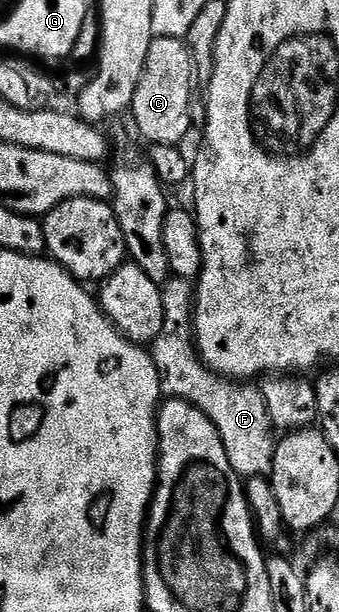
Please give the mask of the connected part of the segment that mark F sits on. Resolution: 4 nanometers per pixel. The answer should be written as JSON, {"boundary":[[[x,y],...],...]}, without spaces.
{"boundary":[[[171,276],[160,283],[160,287],[163,296],[163,328],[151,343],[151,353],[159,372],[162,395],[166,399],[182,398],[207,415],[223,440],[223,448],[227,448],[227,460],[231,460],[231,468],[235,468],[242,479],[268,475],[273,469],[275,427],[260,389],[253,384],[223,378],[202,362],[193,336],[194,283],[187,278]]]}

